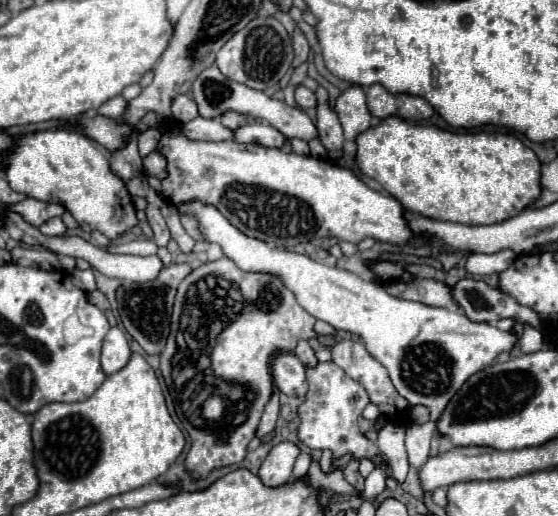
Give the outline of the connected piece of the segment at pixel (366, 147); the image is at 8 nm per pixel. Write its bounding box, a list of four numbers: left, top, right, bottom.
[355,117,541,225]

